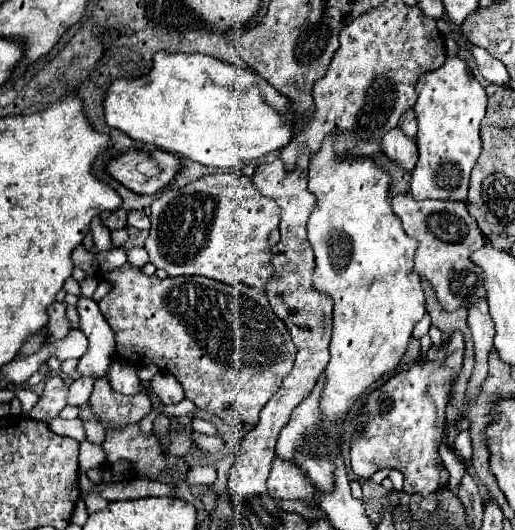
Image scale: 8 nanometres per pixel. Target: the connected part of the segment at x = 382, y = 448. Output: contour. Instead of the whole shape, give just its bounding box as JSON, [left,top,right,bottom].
[350,332,464,494]

